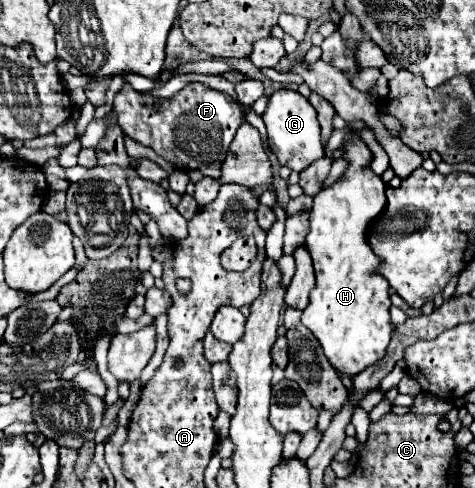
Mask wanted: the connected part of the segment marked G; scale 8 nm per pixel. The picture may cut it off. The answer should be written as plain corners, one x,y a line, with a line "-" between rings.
281,88
273,96
269,96
267,108
261,118
267,126
269,148
277,156
281,166
289,166
291,170
301,172
311,162
325,156
323,142
321,142
321,128
319,122
315,120
315,110
311,108
311,102
305,96
301,96
297,90

